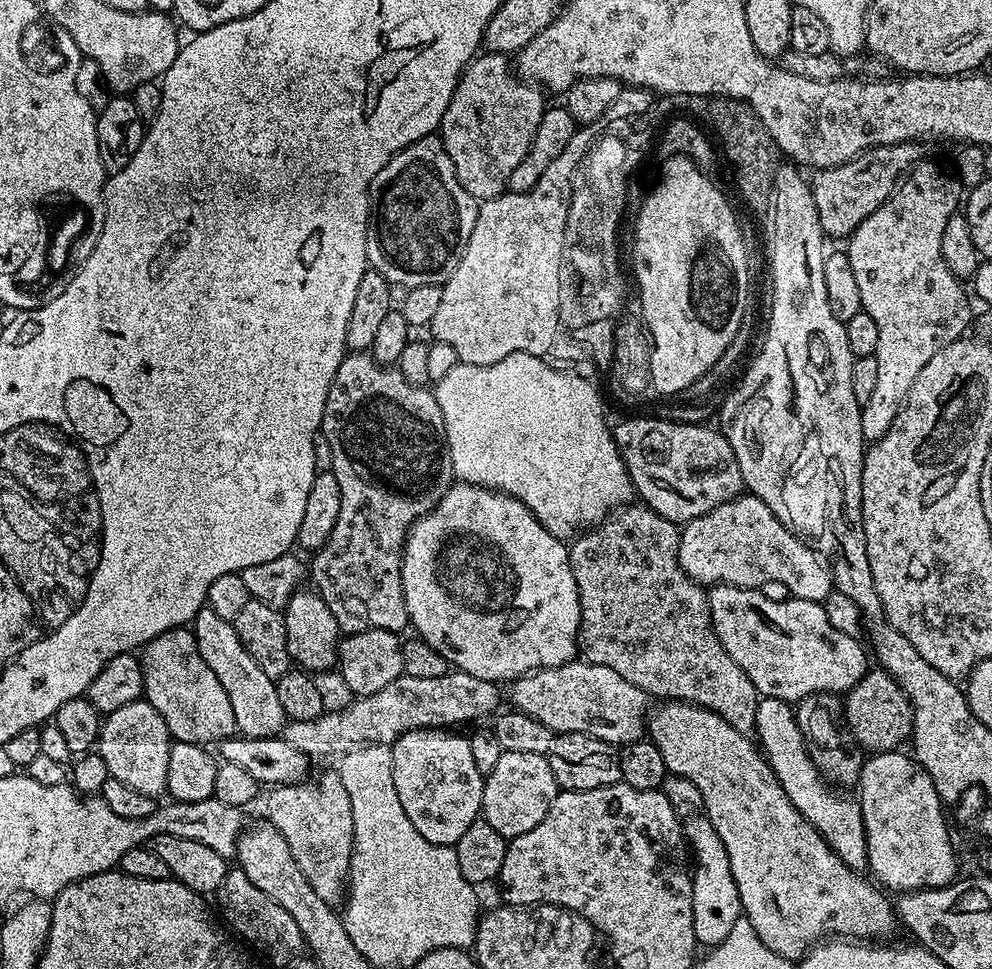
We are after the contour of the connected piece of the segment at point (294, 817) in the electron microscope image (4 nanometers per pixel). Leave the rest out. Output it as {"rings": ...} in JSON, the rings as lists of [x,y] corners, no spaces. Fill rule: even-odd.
{"rings":[[[336,770],[324,772],[320,777],[309,778],[299,784],[281,784],[273,787],[268,796],[267,823],[273,824],[286,838],[286,846],[290,846],[290,854],[294,854],[294,862],[298,862],[298,870],[306,874],[306,882],[314,886],[314,894],[322,898],[322,902],[333,906],[345,899],[348,887],[348,871],[354,844],[354,819],[350,797],[342,784],[342,778]]]}

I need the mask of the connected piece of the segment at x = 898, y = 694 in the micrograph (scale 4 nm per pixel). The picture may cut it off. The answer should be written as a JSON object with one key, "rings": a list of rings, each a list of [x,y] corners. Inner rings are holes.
{"rings":[[[876,666],[864,673],[855,686],[843,697],[842,720],[856,743],[865,753],[894,752],[912,735],[912,707],[906,694],[890,678],[888,672]]]}

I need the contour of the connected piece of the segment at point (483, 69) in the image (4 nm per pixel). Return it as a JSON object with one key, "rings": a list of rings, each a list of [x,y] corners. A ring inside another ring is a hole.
{"rings":[[[484,52],[477,55],[460,75],[454,98],[450,98],[446,114],[442,114],[438,135],[444,143],[446,154],[450,154],[450,162],[454,162],[458,182],[462,182],[462,186],[477,202],[504,195],[508,179],[514,174],[518,162],[526,158],[534,142],[534,134],[538,134],[538,126],[546,111],[543,95],[545,93],[537,85],[517,75],[513,61],[503,52]]]}

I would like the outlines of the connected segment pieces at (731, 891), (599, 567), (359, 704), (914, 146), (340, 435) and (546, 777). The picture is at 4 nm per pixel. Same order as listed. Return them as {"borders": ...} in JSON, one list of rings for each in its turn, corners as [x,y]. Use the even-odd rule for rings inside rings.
{"borders":[[[[707,815],[684,816],[682,827],[684,839],[690,849],[694,863],[692,869],[692,913],[694,914],[694,934],[697,945],[711,950],[726,942],[726,934],[734,930],[734,922],[742,918],[738,886],[734,882],[734,874],[730,870],[730,858],[726,854],[726,846],[722,846],[722,838],[718,838],[718,830],[708,821]]],[[[625,506],[617,508],[608,513],[608,517],[600,521],[599,524],[581,531],[579,535],[571,541],[568,557],[570,558],[570,570],[574,574],[574,582],[578,586],[578,602],[580,603],[580,635],[578,637],[578,652],[589,664],[598,666],[610,666],[610,670],[615,670],[617,674],[622,674],[626,682],[634,682],[642,691],[647,692],[649,697],[659,699],[664,702],[679,702],[681,704],[697,704],[699,708],[710,710],[718,714],[734,730],[745,734],[755,733],[756,711],[758,710],[758,693],[754,682],[742,674],[742,666],[726,654],[722,642],[718,642],[718,634],[712,628],[712,615],[710,614],[710,602],[705,585],[697,584],[684,573],[682,566],[678,562],[678,546],[680,545],[680,528],[674,522],[662,518],[652,508],[647,506]]],[[[450,670],[446,674],[442,674],[442,678],[414,678],[402,675],[394,678],[394,682],[390,682],[390,686],[382,686],[382,690],[378,690],[374,694],[353,699],[352,703],[340,712],[325,712],[323,716],[313,720],[294,720],[285,723],[282,738],[290,746],[294,746],[294,750],[302,750],[309,758],[332,756],[335,752],[345,754],[361,745],[385,744],[391,746],[399,736],[410,730],[419,728],[451,729],[456,726],[452,724],[468,724],[471,720],[482,719],[483,716],[490,715],[489,717],[491,717],[501,707],[501,705],[499,706],[500,688],[501,685],[497,681],[474,678],[474,674],[466,674],[459,670]]],[[[916,142],[906,144],[887,144],[881,148],[871,148],[862,152],[850,162],[833,168],[822,168],[811,177],[810,185],[814,206],[818,208],[818,222],[822,222],[825,237],[852,235],[856,227],[863,222],[882,202],[886,202],[896,191],[896,185],[916,167],[921,145]]],[[[349,351],[330,382],[320,432],[326,442],[330,442],[332,473],[342,489],[342,510],[338,510],[338,522],[330,538],[311,557],[310,580],[316,583],[313,584],[315,591],[320,593],[326,606],[330,606],[330,614],[334,614],[340,625],[348,626],[353,616],[369,628],[403,633],[403,628],[409,627],[402,590],[402,553],[408,531],[454,483],[448,439],[436,393],[406,382],[399,368],[379,364],[367,351]]],[[[504,752],[494,770],[487,772],[484,777],[480,807],[482,818],[506,838],[526,834],[526,830],[534,830],[534,826],[546,818],[546,810],[550,810],[557,791],[554,770],[550,770],[547,756]]]]}

